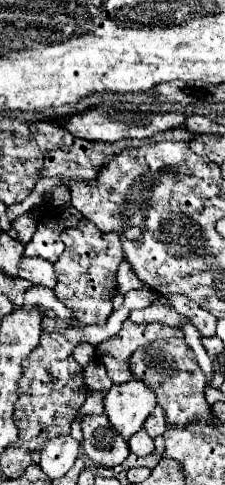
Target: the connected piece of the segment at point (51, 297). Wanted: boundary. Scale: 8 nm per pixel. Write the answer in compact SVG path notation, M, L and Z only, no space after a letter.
M32 286L26 292L26 296L24 296L24 306L26 306L26 310L30 310L30 308L36 306L42 314L46 310L54 310L58 314L58 318L64 320L70 328L78 328L80 326L78 318L70 310L66 310L66 306L62 306L62 302L56 298L54 290L50 290L46 286Z

